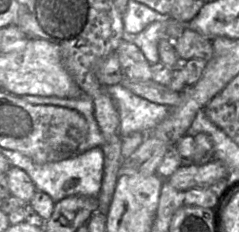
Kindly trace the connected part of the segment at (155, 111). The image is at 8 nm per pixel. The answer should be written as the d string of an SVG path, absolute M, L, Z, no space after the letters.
M120 83L105 87L119 114L121 138L134 132L149 133L171 111L168 106L142 98Z

